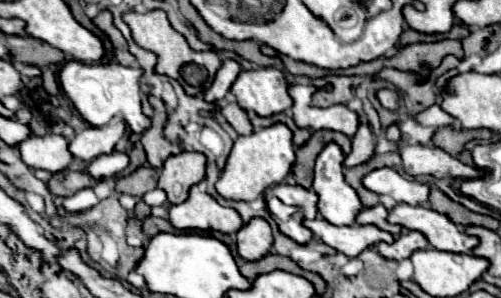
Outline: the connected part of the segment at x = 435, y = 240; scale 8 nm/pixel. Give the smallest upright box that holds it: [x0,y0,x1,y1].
[389,203,477,253]

